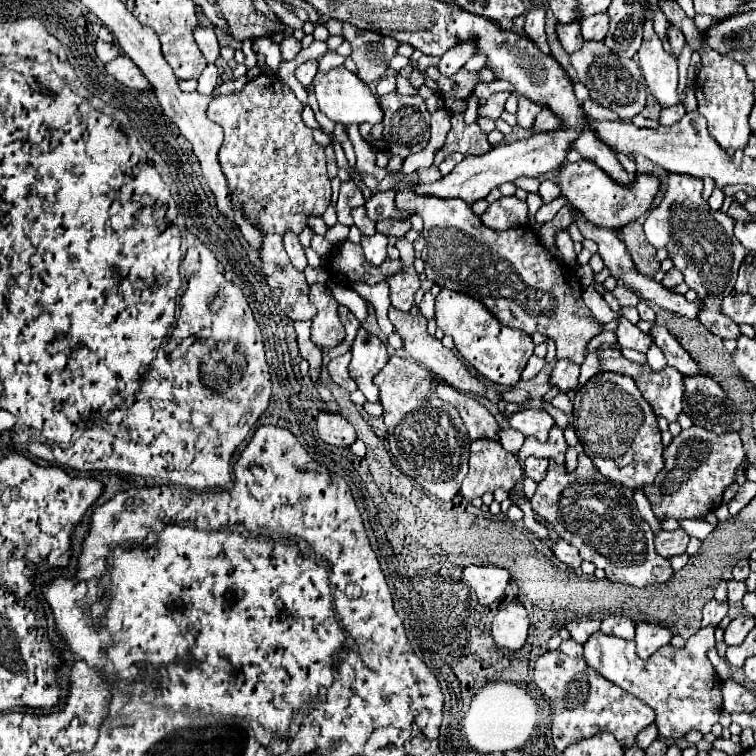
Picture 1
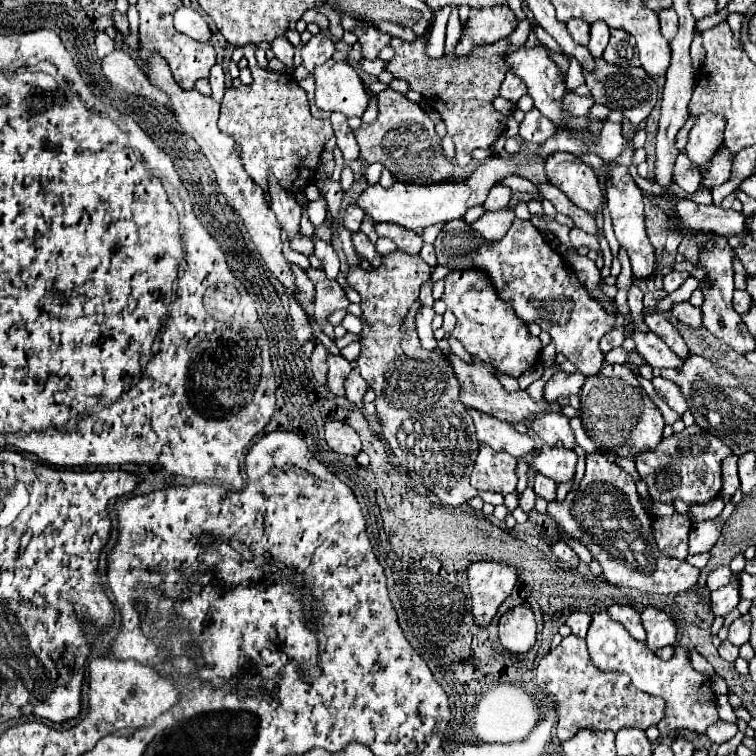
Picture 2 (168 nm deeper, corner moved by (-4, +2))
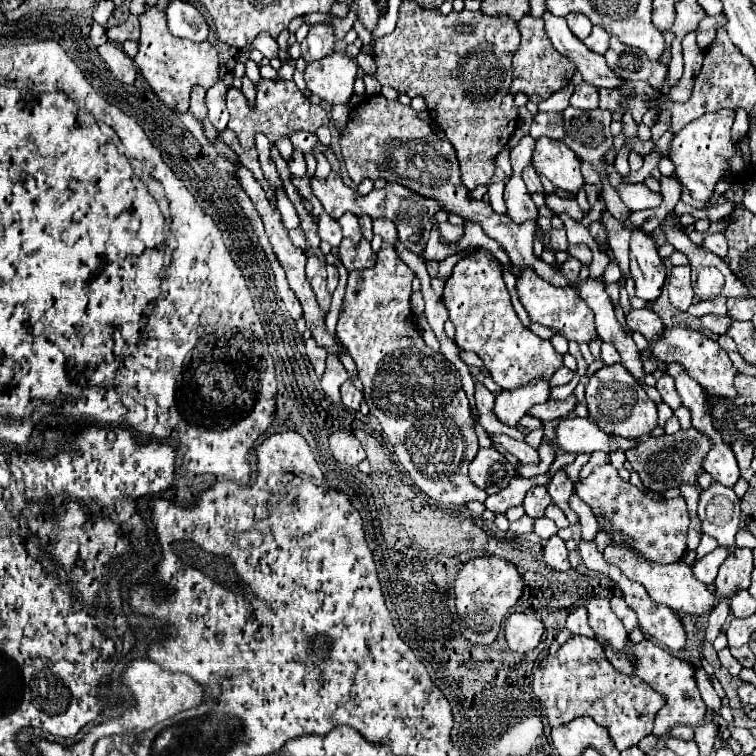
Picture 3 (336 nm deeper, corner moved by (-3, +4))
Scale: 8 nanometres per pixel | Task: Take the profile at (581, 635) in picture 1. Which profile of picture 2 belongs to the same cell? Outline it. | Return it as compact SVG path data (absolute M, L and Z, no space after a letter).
M573 612L569 618L567 618L567 626L573 630L575 636L579 638L585 638L587 630L589 630L589 624L591 624L591 614L587 612Z

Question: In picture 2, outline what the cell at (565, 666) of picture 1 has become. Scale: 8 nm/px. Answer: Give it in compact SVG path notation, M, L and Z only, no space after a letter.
M573 634L563 638L557 648L539 660L537 682L549 684L549 694L553 694L557 700L557 712L555 703L545 706L551 706L551 710L557 714L557 738L561 742L573 738L579 730L585 728L617 732L619 728L635 726L645 730L649 726L655 726L665 714L665 702L661 698L635 690L625 674L603 674L595 670L595 666L591 666L585 640Z

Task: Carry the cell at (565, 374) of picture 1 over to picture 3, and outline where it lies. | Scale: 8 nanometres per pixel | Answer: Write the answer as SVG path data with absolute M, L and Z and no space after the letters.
M532 380L526 386L514 390L502 390L494 402L494 414L500 422L516 426L532 406L546 402L548 394L550 394L548 380Z

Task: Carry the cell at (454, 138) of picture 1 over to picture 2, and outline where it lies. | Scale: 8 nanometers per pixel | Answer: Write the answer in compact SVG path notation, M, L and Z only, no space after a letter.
M425 34L423 38L415 38L415 42L403 42L399 38L393 38L391 46L395 48L395 58L387 64L387 70L395 74L395 78L407 80L411 90L421 92L431 102L431 106L443 118L447 134L455 144L455 160L465 166L471 160L471 152L475 148L489 148L505 130L507 116L497 114L491 102L499 96L499 86L509 70L501 58L507 44L503 38L491 46L475 48L467 58L443 54L441 58L431 60L425 54L427 36L429 34Z

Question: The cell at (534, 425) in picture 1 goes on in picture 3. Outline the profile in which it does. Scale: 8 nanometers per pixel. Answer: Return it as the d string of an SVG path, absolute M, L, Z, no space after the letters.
M566 418L558 422L556 438L554 442L566 450L566 452L612 452L616 448L618 438L614 434L608 434L594 424L590 418Z

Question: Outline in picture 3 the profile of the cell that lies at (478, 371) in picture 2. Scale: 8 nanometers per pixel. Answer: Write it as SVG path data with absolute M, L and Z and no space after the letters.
M570 394L566 400L558 400L558 402L548 400L546 404L536 404L528 414L536 416L536 418L540 418L544 422L548 422L548 420L562 420L570 412L574 412L576 406L578 406L578 400L576 400L574 394Z

